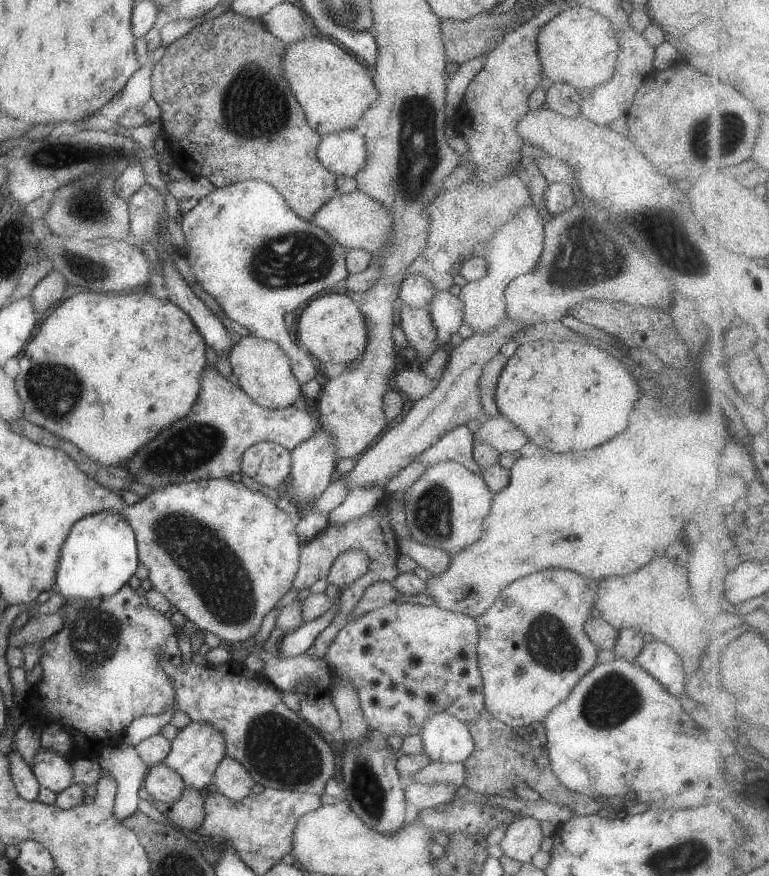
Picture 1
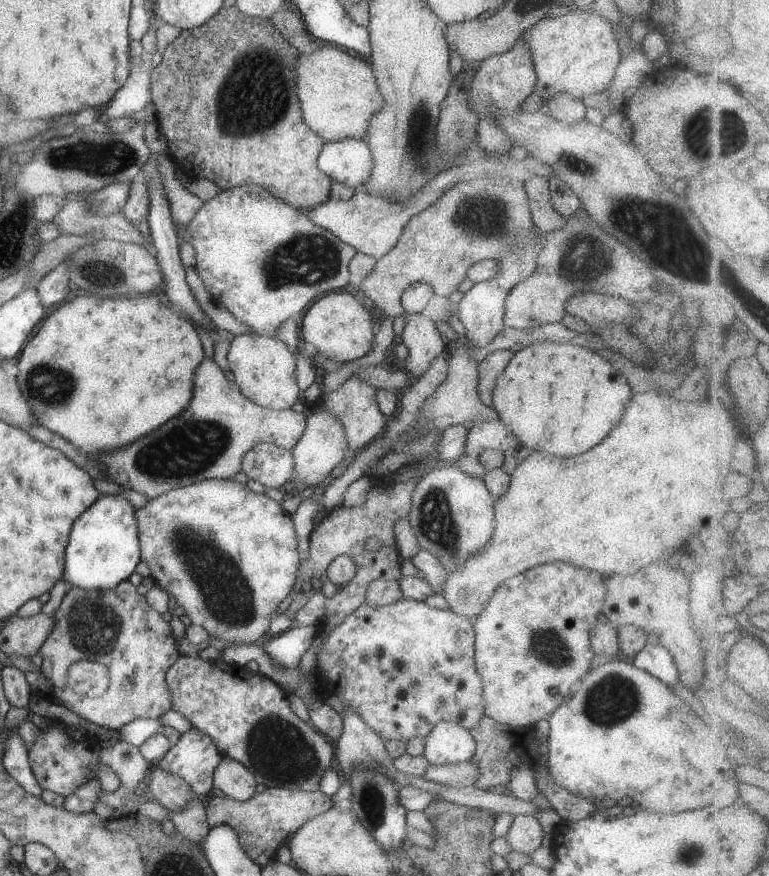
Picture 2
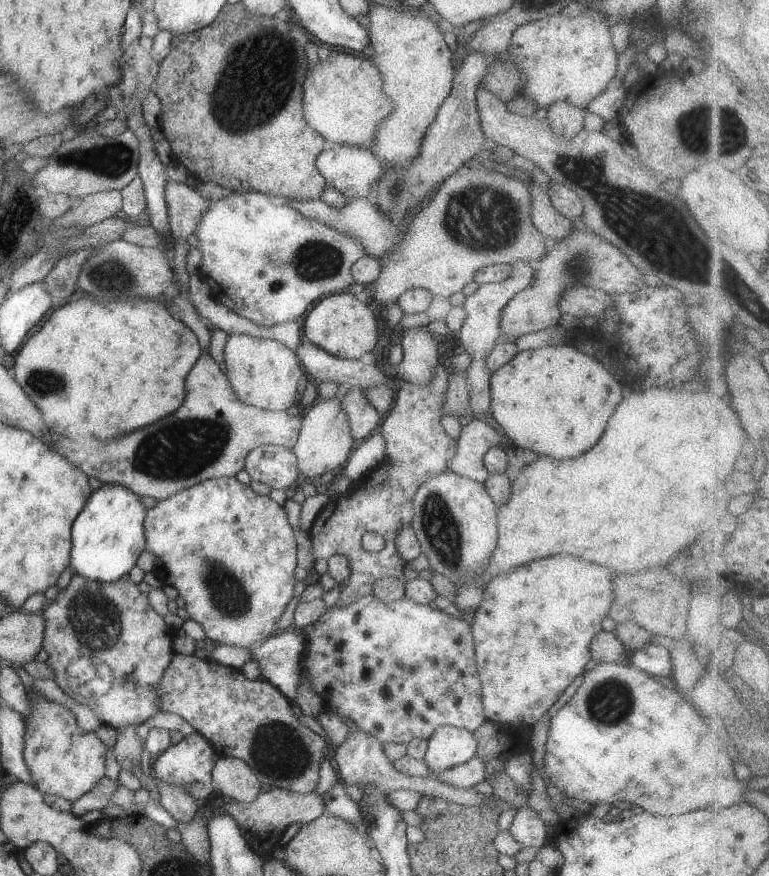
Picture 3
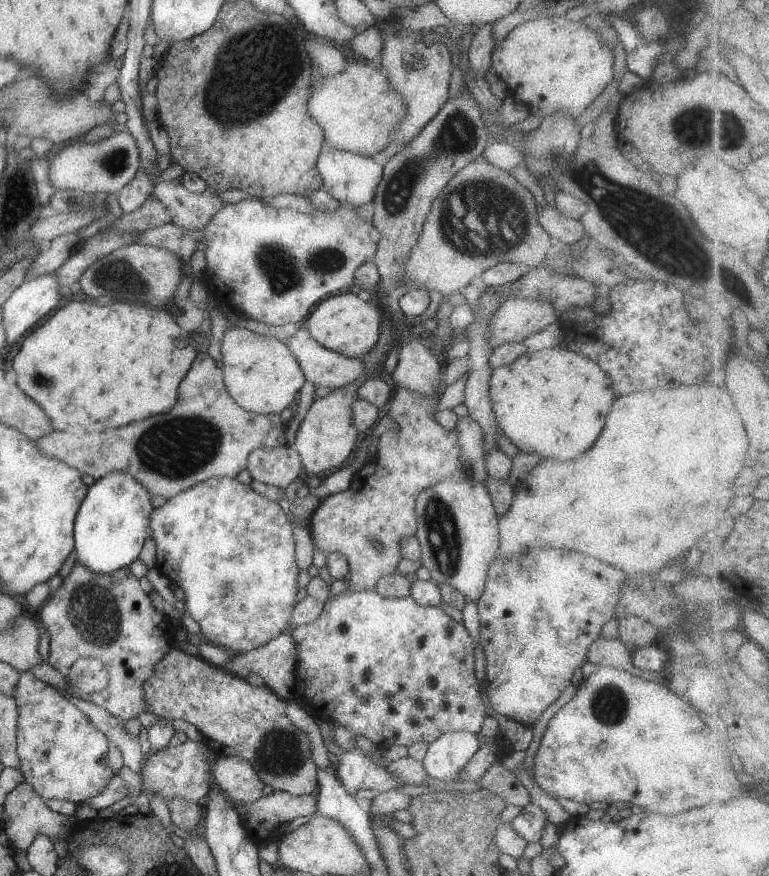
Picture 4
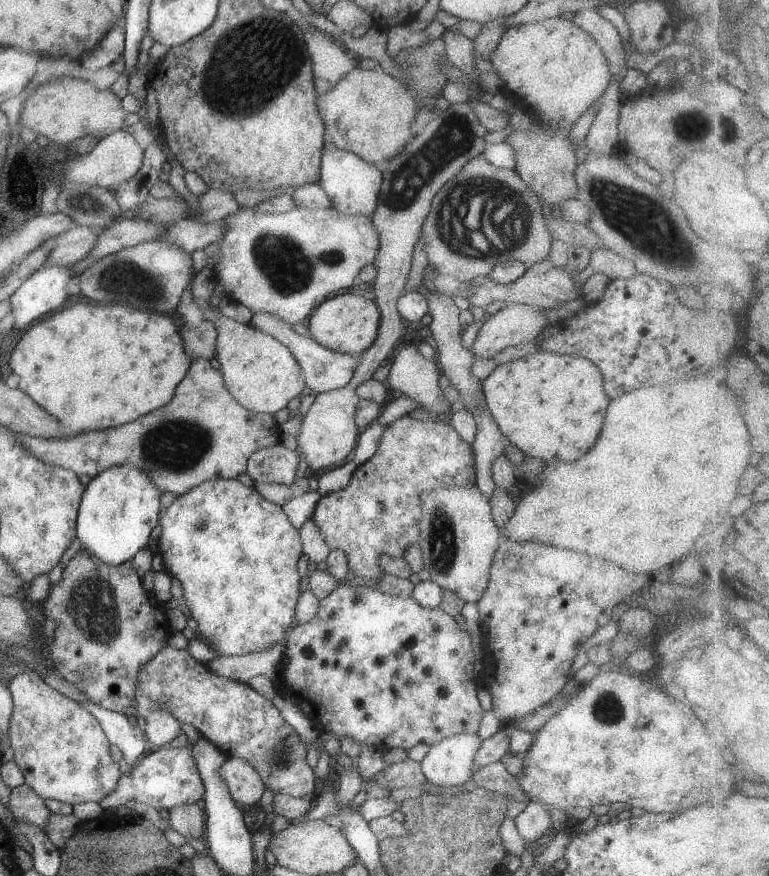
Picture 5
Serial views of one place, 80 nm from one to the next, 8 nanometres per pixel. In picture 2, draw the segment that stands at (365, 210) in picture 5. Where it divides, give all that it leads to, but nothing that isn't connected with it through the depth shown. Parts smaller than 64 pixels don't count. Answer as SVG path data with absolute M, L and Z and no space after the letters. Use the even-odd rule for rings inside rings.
M359 138L324 141L316 159L317 168L333 182L359 191L371 170L369 148Z

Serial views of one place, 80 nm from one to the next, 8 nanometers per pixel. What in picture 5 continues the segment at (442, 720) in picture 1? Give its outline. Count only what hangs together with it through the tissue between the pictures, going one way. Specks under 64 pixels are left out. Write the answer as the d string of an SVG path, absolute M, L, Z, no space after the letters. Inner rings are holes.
M457 733L433 743L420 762L421 772L426 782L449 788L449 786L459 786L470 780L475 771L472 769L473 759L481 741L477 733Z

